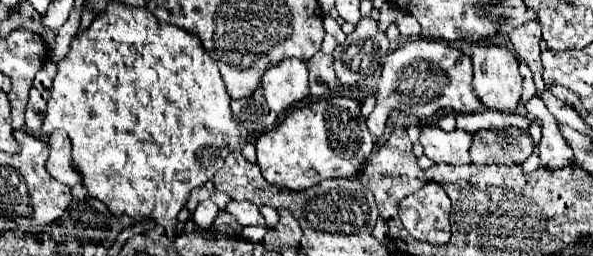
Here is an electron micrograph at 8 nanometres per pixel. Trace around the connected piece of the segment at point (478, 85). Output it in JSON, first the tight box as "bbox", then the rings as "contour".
{"bbox":[472,46,522,112],"contour":[[[474,46],[472,48],[474,80],[472,90],[488,110],[510,112],[518,106],[522,94],[522,78],[518,74],[518,62],[508,48],[502,46]]]}

